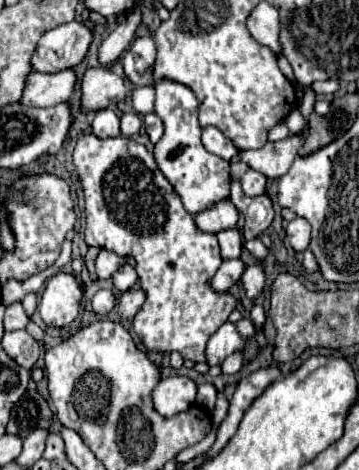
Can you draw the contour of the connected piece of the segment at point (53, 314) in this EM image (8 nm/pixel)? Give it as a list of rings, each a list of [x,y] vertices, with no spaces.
[[[58,272],[56,276],[48,278],[46,290],[40,298],[40,316],[46,326],[68,326],[80,312],[82,290],[72,274]]]

